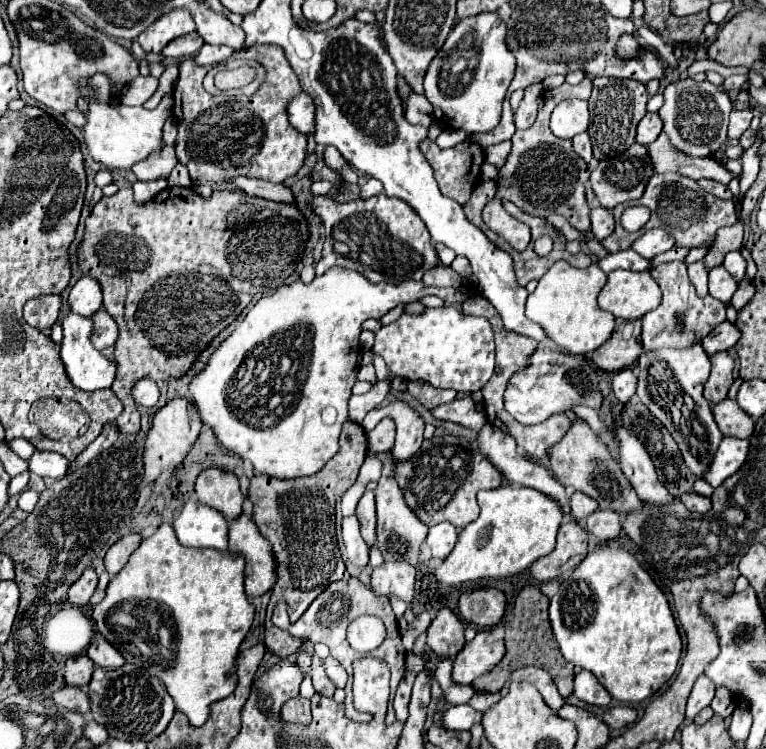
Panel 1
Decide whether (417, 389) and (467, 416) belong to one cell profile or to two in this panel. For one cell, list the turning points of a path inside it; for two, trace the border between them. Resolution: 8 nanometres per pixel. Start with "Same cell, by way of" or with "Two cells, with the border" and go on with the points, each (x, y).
Two cells, with the border (432, 411), (433, 408), (436, 408), (441, 404), (452, 402), (458, 395)

